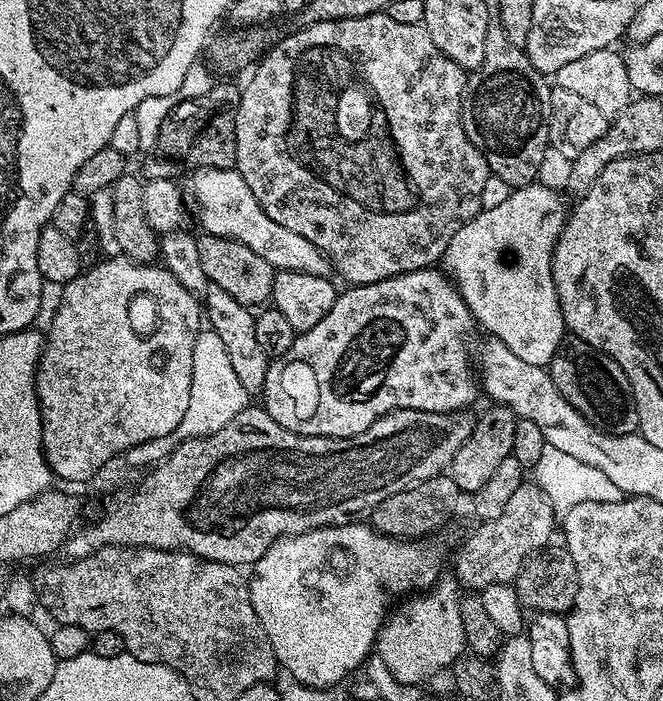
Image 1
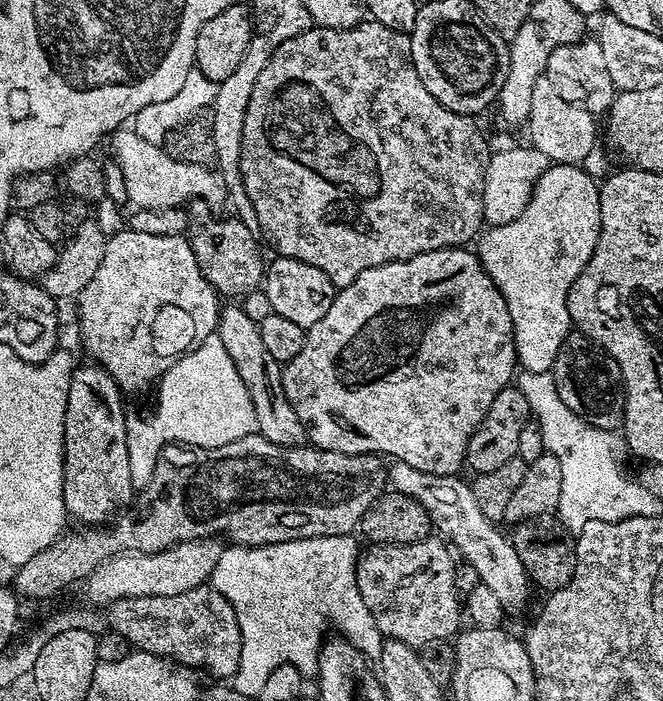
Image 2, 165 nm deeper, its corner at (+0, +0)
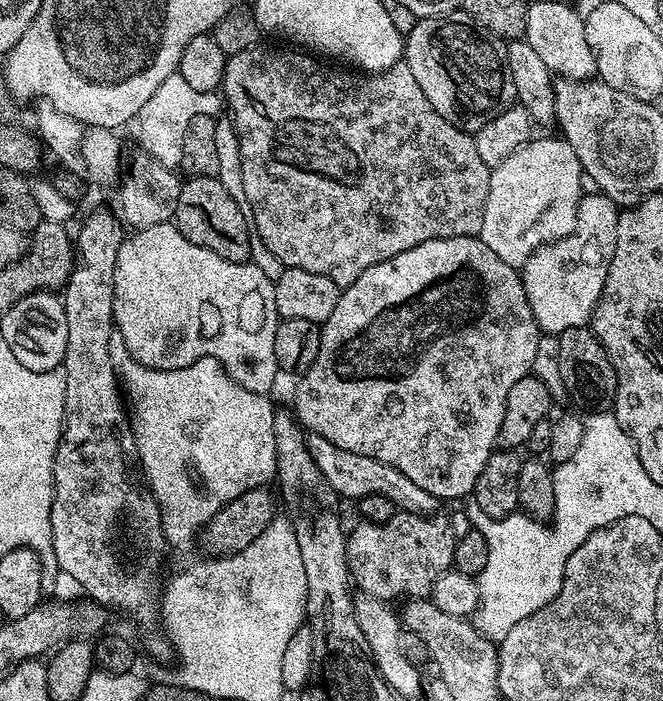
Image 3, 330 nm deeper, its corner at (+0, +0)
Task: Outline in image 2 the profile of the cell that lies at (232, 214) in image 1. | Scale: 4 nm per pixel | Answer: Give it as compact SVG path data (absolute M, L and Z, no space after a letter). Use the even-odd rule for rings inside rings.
M128 126L111 133L111 140L111 159L122 170L122 178L126 178L129 205L145 212L161 212L167 208L184 208L193 200L204 200L209 206L225 203L224 185L220 183L219 175L211 167L178 162L161 145L138 138L135 130Z

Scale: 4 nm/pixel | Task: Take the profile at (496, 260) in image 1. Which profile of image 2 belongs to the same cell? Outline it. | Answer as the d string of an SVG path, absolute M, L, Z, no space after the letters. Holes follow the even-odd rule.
M549 163L534 186L526 210L510 222L491 225L487 229L489 232L485 231L478 240L480 265L486 274L490 274L502 298L506 298L506 310L510 310L514 330L516 359L519 367L526 372L552 372L558 350L574 328L568 309L568 295L578 274L582 274L586 262L590 262L600 233L600 184L586 169L579 164Z

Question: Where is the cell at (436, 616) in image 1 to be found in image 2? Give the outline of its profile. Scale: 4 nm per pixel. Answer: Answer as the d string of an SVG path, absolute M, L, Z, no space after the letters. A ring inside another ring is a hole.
M429 538L413 544L373 544L365 549L356 562L356 581L385 638L424 650L451 641L461 631L462 596L454 582L457 561L453 549L443 539Z

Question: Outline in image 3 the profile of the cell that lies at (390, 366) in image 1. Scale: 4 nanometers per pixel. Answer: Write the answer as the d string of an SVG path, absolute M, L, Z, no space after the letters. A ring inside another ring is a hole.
M455 236L422 242L422 246L402 250L402 254L394 254L394 258L370 266L353 284L341 291L334 314L330 314L321 327L318 358L314 358L314 366L299 377L294 415L311 435L326 438L326 442L334 442L334 446L342 446L342 450L350 450L350 454L366 454L366 458L378 458L378 462L386 462L386 466L402 470L414 486L422 486L422 490L436 497L437 501L471 497L476 490L478 474L482 474L482 466L486 466L486 458L497 451L502 414L506 414L506 394L510 394L518 378L531 373L541 335L534 310L530 310L530 298L526 298L523 275L502 262L502 258L498 258L498 254L494 254L494 250L490 250L479 236Z

